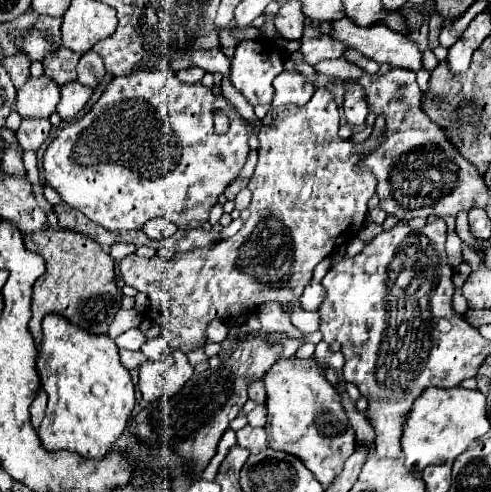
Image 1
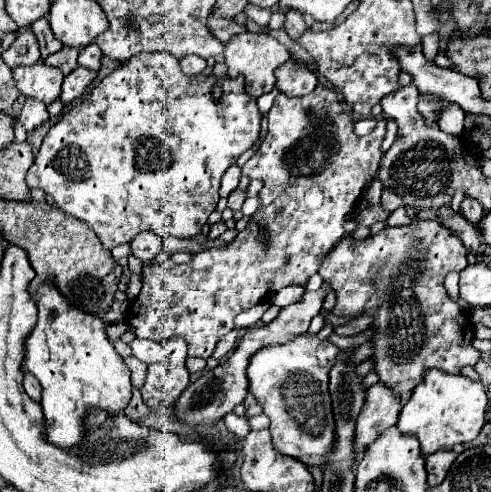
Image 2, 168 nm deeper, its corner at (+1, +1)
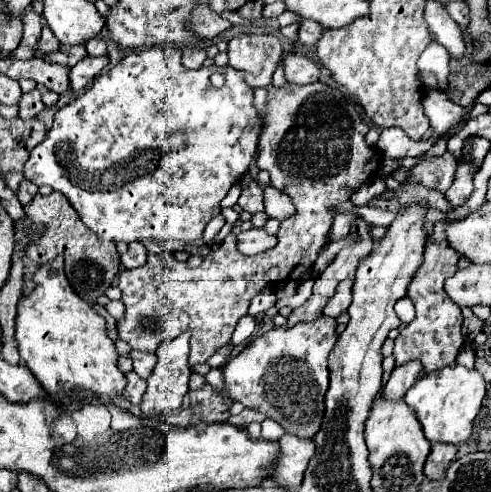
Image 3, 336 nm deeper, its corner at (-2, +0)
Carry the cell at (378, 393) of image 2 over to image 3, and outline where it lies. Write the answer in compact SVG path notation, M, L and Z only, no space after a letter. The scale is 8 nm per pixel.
M410 361L406 365L400 365L392 371L388 383L384 385L382 389L382 399L386 401L400 401L404 399L406 391L414 385L414 381L418 379L420 375L420 369L422 365L418 365L418 361Z

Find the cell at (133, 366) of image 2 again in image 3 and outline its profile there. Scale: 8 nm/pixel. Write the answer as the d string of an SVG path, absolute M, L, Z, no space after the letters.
M130 371L126 377L128 377L128 385L126 385L126 389L124 389L122 395L130 403L138 405L142 401L142 397L144 397L144 391L146 391L146 379L138 377L138 373L134 373L134 371Z

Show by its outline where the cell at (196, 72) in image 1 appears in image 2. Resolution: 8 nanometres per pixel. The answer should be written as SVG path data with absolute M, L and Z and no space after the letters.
M187 56L181 60L181 70L187 72L187 76L195 76L195 74L201 74L203 68L207 66L207 62L199 56Z

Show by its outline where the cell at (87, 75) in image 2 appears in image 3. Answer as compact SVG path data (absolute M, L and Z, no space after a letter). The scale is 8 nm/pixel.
M84 57L80 63L76 63L72 69L70 69L70 89L72 91L82 91L84 87L88 87L88 83L106 67L108 63L108 57L98 57L98 59L92 59L92 57Z

